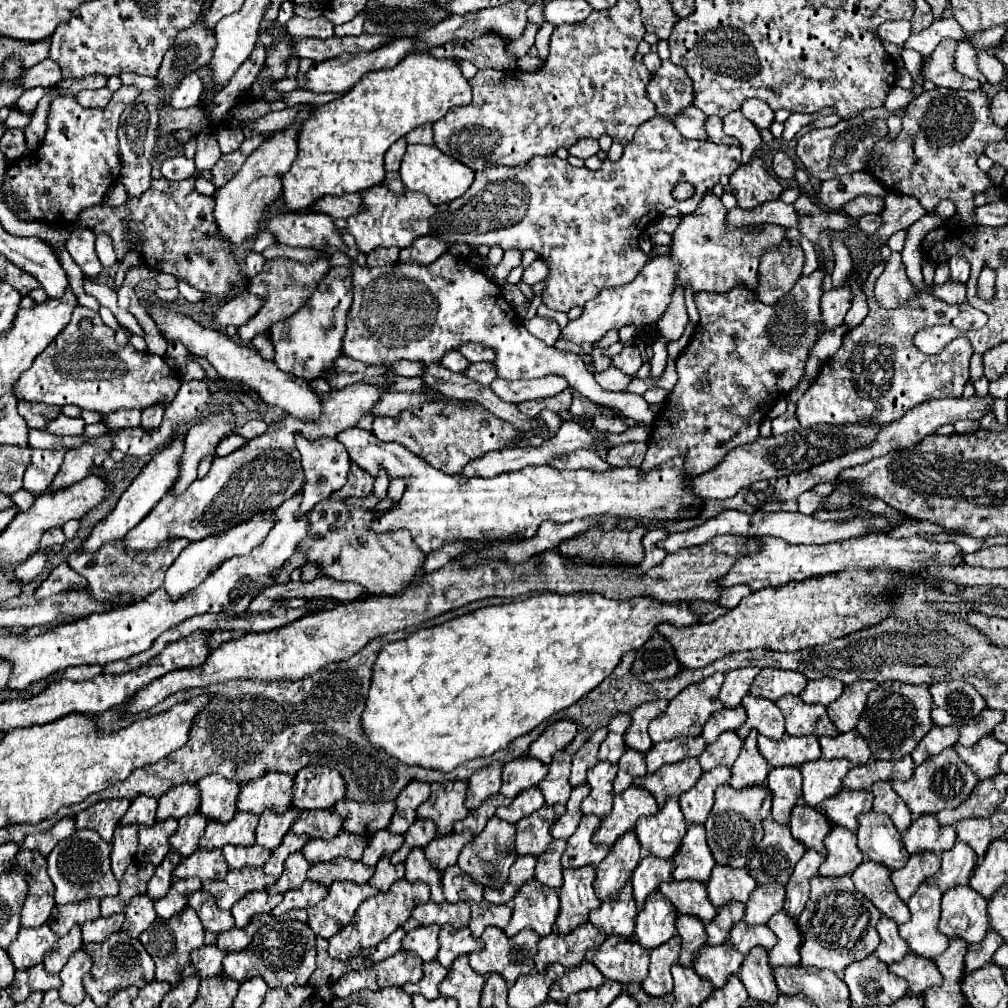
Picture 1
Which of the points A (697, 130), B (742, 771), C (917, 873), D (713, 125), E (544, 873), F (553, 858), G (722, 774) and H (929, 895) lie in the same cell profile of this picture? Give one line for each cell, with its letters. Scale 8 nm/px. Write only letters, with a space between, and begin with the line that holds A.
A
B
C
D
E F
G
H

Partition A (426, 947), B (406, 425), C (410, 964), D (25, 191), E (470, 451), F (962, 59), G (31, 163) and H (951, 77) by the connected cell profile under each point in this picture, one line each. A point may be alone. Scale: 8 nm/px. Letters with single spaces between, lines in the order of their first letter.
A
B E
C
D G
F
H

